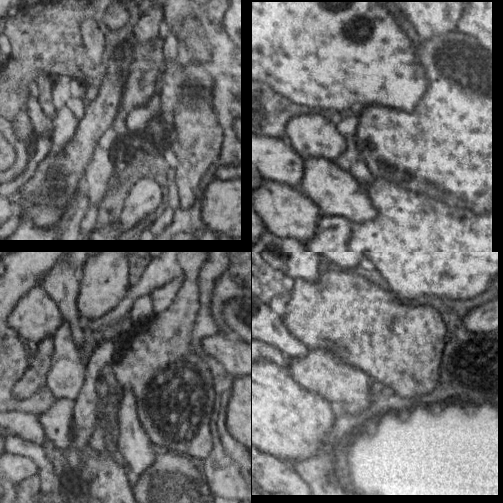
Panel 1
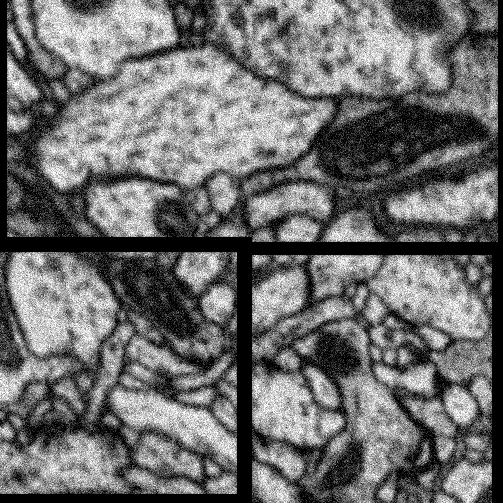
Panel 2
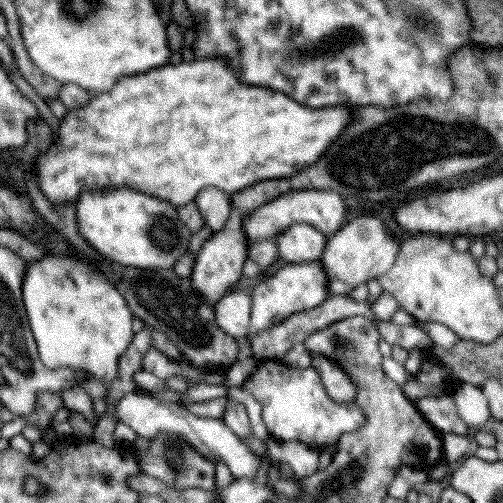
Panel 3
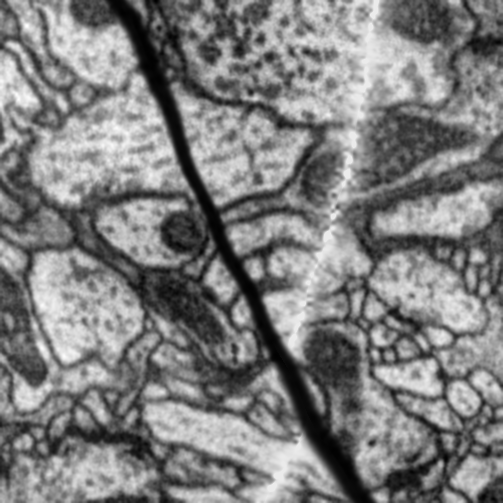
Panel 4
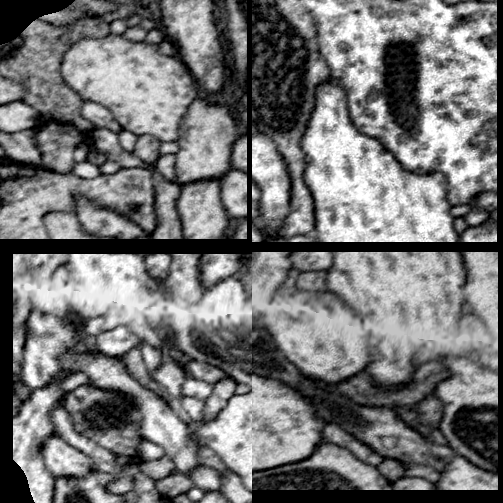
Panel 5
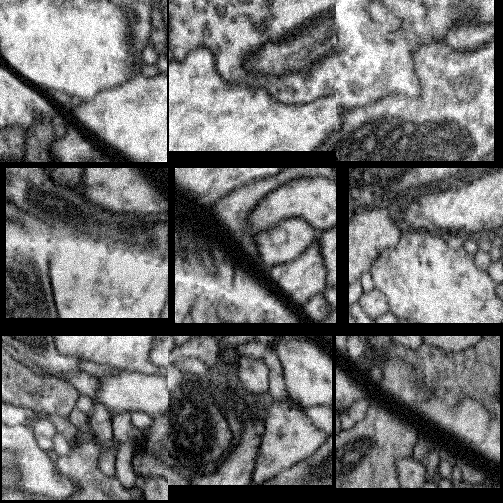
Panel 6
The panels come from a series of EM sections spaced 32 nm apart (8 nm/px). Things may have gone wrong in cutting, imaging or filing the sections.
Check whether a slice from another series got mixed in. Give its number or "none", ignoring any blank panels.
1

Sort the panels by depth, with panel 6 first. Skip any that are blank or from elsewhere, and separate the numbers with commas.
6, 5, 3, 2, 4

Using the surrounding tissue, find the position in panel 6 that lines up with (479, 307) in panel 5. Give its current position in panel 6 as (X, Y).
(70, 88)

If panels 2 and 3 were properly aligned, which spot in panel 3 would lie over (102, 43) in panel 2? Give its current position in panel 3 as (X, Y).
(96, 58)

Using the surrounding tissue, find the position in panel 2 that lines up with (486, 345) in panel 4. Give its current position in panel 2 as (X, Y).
(484, 349)

